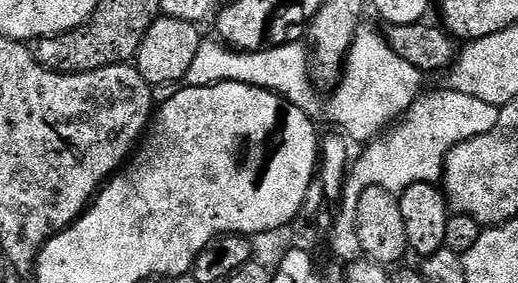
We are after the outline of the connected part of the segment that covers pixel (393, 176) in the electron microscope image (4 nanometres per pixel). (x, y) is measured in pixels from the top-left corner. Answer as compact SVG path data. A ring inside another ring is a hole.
M448 89L428 91L418 96L404 118L388 134L374 139L358 159L356 156L352 160L339 200L340 207L337 207L329 233L333 233L329 237L329 243L334 253L345 263L359 262L363 257L356 228L359 200L368 187L387 189L391 194L400 196L411 185L440 180L444 176L445 159L451 148L456 143L495 129L501 116L501 108L487 105L487 101L479 101L479 97L467 97L467 93Z

